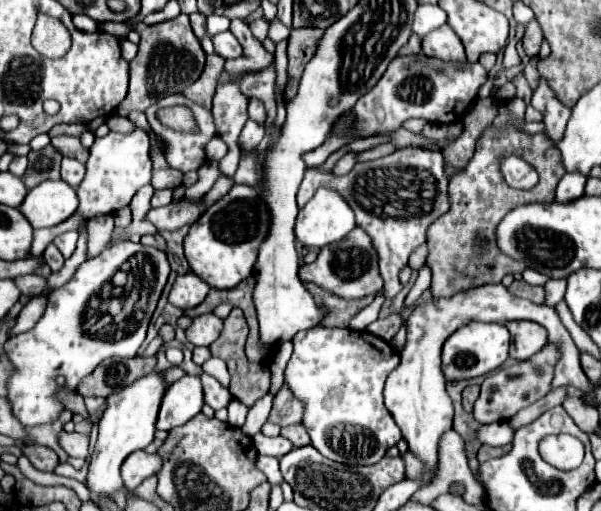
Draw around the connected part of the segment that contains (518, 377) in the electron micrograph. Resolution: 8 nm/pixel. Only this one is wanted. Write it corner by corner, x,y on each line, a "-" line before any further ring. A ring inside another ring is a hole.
547,342
537,354
533,354
531,358
517,362
513,366
507,368
499,368
495,374
487,376
481,384
481,394
475,400
475,408
473,408
473,416
479,424
491,424
491,422
499,422
499,420
509,420
513,418
521,408
531,406
533,402
537,402
539,398
543,398
549,390
551,390
551,380
553,380
553,370
555,364
559,362
561,352
555,344

